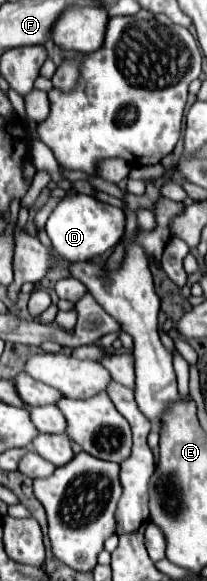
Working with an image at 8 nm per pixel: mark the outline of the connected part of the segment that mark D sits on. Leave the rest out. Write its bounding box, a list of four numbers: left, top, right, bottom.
[45,194,125,262]

